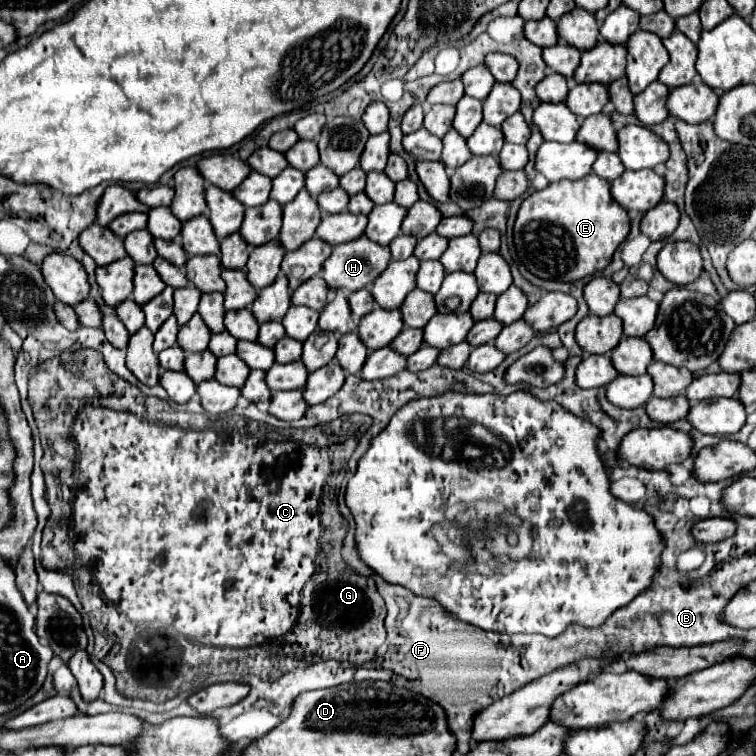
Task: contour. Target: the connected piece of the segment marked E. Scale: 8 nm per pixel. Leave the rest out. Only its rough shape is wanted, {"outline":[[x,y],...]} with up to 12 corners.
{"outline":[[593,173],[525,197],[519,261],[567,283],[605,269],[627,211]]}

